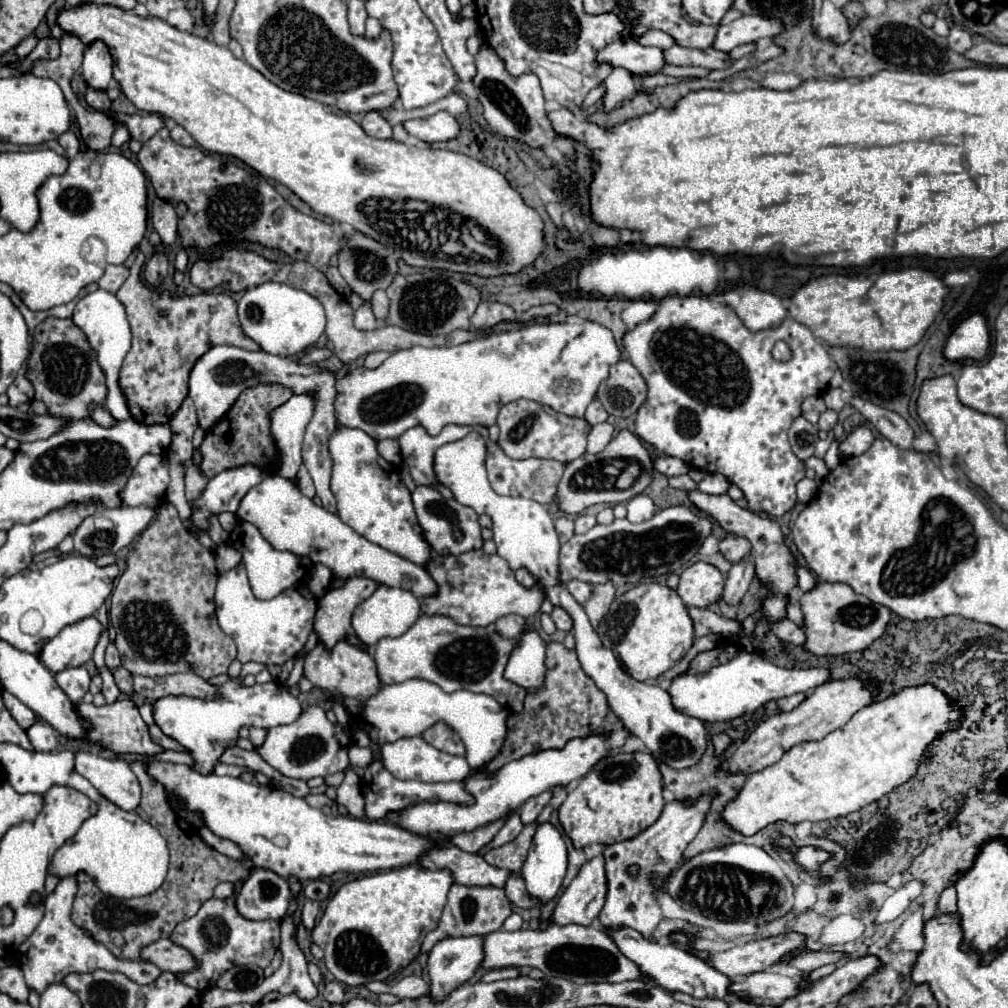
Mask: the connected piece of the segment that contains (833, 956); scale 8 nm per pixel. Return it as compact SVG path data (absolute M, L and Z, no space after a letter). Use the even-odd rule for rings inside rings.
M820 950L820 952L802 952L798 956L794 956L788 964L802 970L802 972L812 972L824 964L830 964L830 962L840 962L844 960L846 954L842 952L826 952L826 950Z

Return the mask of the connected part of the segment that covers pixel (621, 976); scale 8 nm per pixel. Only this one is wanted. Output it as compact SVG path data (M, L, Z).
M550 924L546 930L498 930L484 940L484 968L508 968L508 966L530 966L542 970L546 976L564 976L576 984L588 982L624 982L644 978L638 964L628 960L600 926L580 924Z

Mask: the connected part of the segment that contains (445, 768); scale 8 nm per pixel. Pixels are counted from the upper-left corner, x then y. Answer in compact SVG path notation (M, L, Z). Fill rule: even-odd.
M414 736L414 738L402 738L398 742L384 744L380 748L382 764L400 780L424 780L424 782L450 782L450 780L464 780L470 774L470 766L466 758L446 754L438 748L432 748L424 738Z

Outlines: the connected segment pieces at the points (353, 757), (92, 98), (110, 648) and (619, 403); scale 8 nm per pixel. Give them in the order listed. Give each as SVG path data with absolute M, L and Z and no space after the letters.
M352 746L348 750L348 756L350 756L350 764L360 766L360 768L366 768L374 760L372 748L360 748L360 746Z
M86 86L84 98L86 98L86 102L88 102L94 110L100 110L100 112L108 112L108 110L110 110L110 98L108 98L106 92L100 92L100 90L94 90L94 88Z
M112 642L106 646L106 656L104 656L104 660L106 660L106 666L108 666L110 670L120 666L120 656L118 656L118 650L116 650L116 646L114 646Z
M620 360L610 368L608 380L598 390L598 400L608 414L628 418L646 400L646 382L628 360Z

